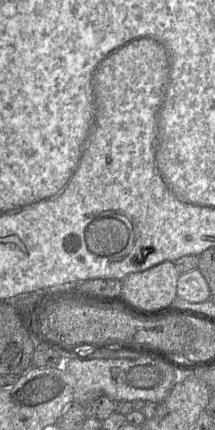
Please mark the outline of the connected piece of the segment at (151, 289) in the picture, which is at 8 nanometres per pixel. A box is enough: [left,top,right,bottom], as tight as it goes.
[122,261,179,313]

